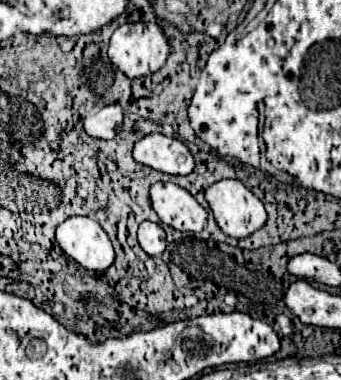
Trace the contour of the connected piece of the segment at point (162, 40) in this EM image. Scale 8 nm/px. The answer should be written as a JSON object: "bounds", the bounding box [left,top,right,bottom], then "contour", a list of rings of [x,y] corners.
{"bounds":[108,22,172,78],"contour":[[[128,22],[122,24],[114,30],[108,46],[108,58],[110,62],[124,72],[128,78],[142,78],[142,76],[152,76],[156,70],[160,70],[170,56],[172,46],[168,42],[168,36],[156,22]]]}

